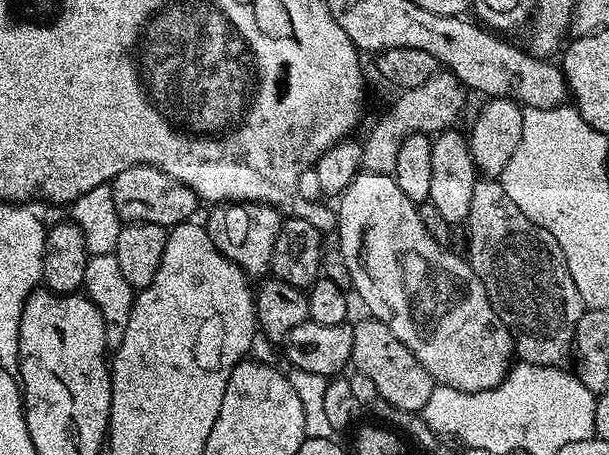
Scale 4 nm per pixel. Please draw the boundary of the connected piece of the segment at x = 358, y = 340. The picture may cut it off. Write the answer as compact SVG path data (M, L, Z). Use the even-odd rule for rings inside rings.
M373 318L365 319L354 324L353 367L376 385L383 401L386 399L392 407L399 408L402 412L421 413L428 398L432 398L436 382L428 374L428 370L420 366L412 350L408 350L408 346L404 346L404 342L400 342L400 338L396 338L396 334L392 334L392 330L384 326L384 322Z

